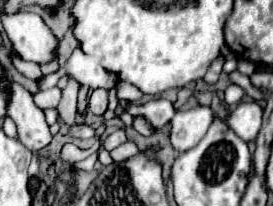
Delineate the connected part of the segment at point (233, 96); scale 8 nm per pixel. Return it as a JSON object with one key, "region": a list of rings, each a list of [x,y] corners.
{"region":[[[231,84],[231,86],[225,90],[225,104],[235,106],[235,104],[239,104],[239,102],[243,100],[243,96],[245,96],[245,92],[243,92],[237,84]]]}

